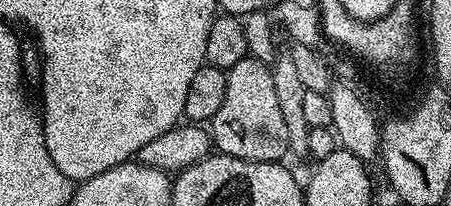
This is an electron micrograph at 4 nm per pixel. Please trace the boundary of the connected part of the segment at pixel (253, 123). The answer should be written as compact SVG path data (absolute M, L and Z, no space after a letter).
M247 57L236 61L236 65L232 65L232 69L226 72L226 80L228 81L228 90L224 92L224 102L220 104L220 109L216 113L216 117L210 120L208 124L208 130L210 132L210 138L213 146L217 148L221 154L231 155L237 159L247 159L253 163L276 163L283 157L282 154L287 154L290 151L290 142L288 141L288 125L284 125L284 116L280 113L280 100L276 97L276 89L272 86L272 73L270 67L267 64L262 63L258 59Z

